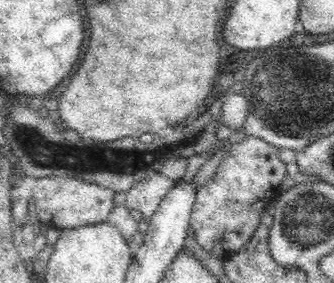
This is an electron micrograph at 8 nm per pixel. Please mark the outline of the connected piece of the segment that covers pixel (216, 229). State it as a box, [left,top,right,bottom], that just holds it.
[190,135,288,261]

